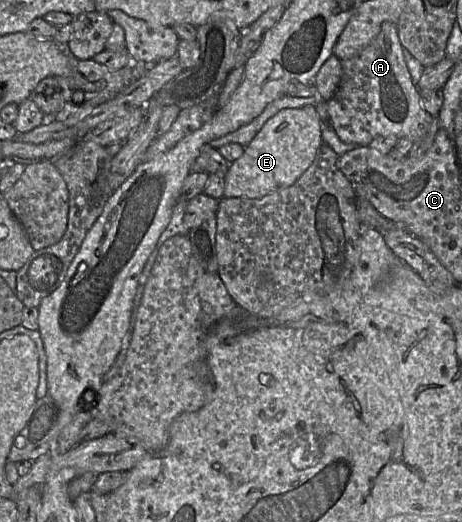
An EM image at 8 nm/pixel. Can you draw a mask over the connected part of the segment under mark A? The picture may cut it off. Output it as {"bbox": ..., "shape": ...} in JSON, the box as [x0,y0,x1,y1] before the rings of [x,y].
{"bbox":[327,21,433,146],"shape":[[[385,21],[379,34],[368,46],[354,57],[341,61],[341,80],[335,94],[327,102],[327,107],[330,124],[343,142],[368,146],[376,137],[388,135],[416,141],[428,132],[433,117],[421,104],[419,89],[412,83],[402,51],[396,24]]]}

